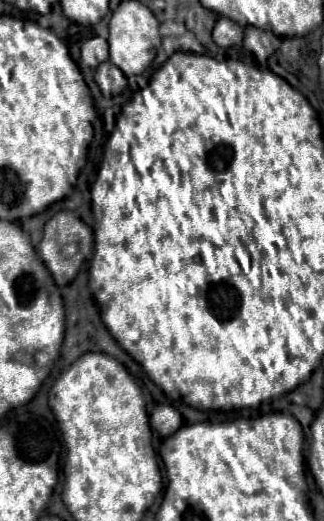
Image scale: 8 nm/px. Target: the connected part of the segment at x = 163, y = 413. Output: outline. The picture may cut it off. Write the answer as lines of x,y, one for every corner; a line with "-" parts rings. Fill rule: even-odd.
160,404
154,408
150,422
160,432
160,436
170,436
182,426
182,414
170,404

